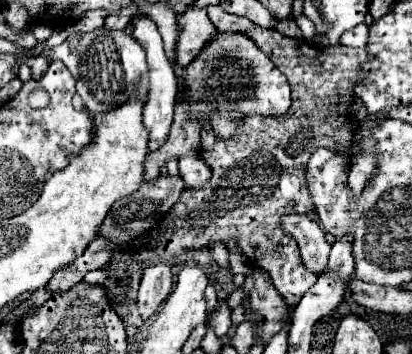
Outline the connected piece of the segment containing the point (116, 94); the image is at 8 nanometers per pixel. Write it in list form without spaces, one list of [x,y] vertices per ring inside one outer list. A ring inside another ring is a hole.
[[[92,30],[82,34],[80,46],[76,52],[68,50],[68,42],[62,42],[56,48],[46,48],[40,56],[28,56],[20,64],[28,64],[32,70],[32,78],[40,78],[46,70],[46,58],[60,58],[66,62],[68,70],[76,78],[76,92],[82,96],[84,106],[96,114],[96,112],[110,112],[122,106],[124,102],[136,98],[140,102],[146,102],[148,94],[148,64],[146,54],[138,42],[134,42],[132,36],[124,32],[108,32],[108,30]]]

